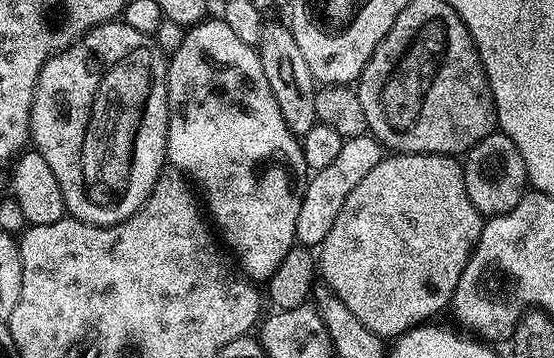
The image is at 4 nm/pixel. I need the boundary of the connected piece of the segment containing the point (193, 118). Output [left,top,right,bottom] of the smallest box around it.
[167,17,310,280]

